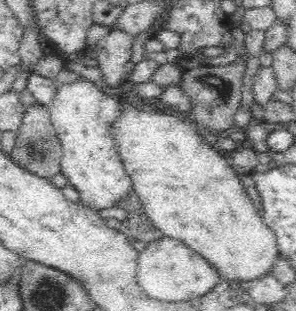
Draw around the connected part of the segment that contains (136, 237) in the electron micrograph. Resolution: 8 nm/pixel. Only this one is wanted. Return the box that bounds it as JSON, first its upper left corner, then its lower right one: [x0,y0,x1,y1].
[118,193,163,253]

